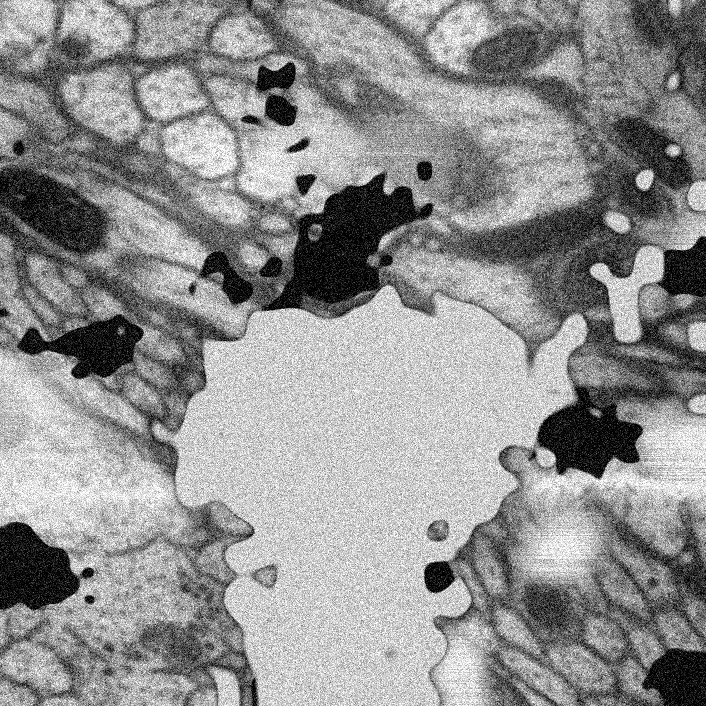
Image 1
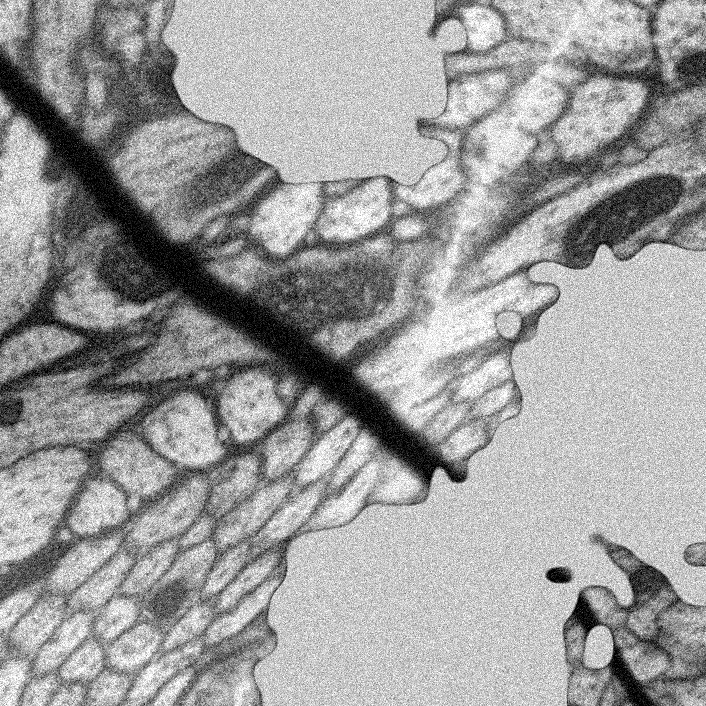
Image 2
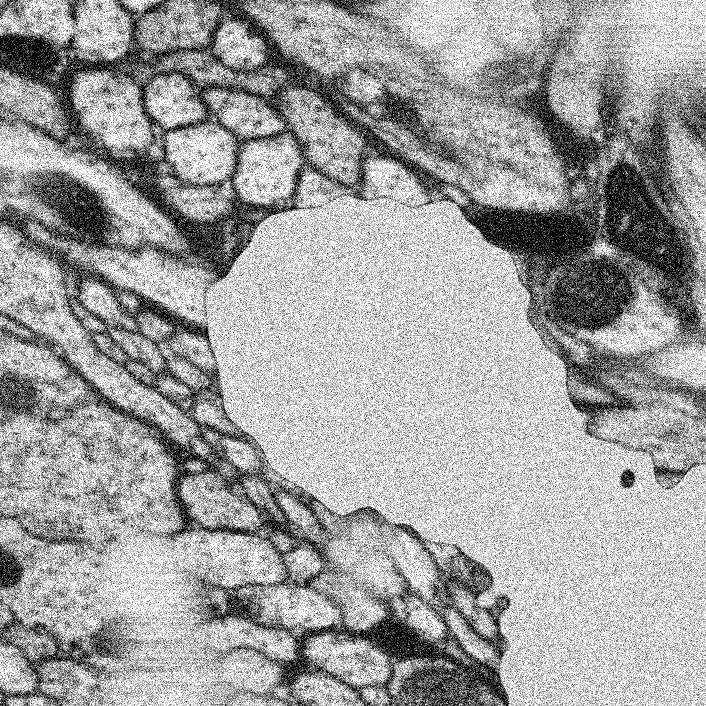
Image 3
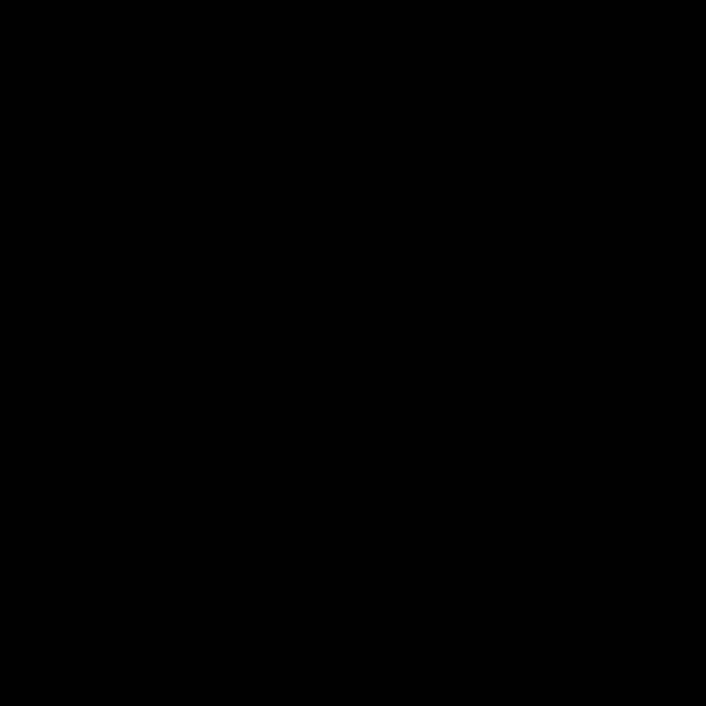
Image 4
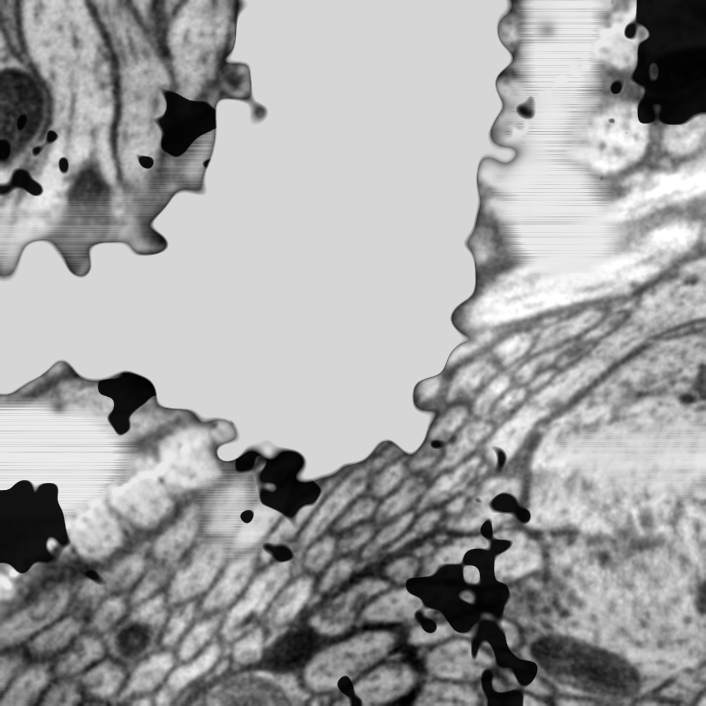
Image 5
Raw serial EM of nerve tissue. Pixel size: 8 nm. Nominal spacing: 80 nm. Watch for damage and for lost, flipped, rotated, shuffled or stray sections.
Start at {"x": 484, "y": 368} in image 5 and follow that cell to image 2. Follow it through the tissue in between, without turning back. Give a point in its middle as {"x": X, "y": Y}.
{"x": 492, "y": 371}

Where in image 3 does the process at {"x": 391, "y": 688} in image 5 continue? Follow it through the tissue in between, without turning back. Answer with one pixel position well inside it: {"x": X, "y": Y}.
{"x": 331, "y": 700}

